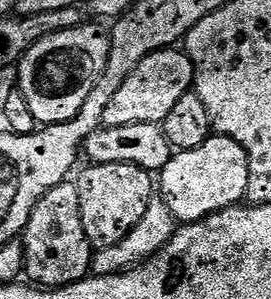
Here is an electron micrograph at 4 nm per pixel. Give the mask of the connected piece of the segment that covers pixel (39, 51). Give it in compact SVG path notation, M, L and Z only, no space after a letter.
M79 25L67 31L45 35L39 43L32 45L32 49L28 49L22 62L17 64L17 90L21 91L24 101L28 101L28 109L32 109L39 124L72 121L104 73L110 52L109 34L98 27L86 26Z

